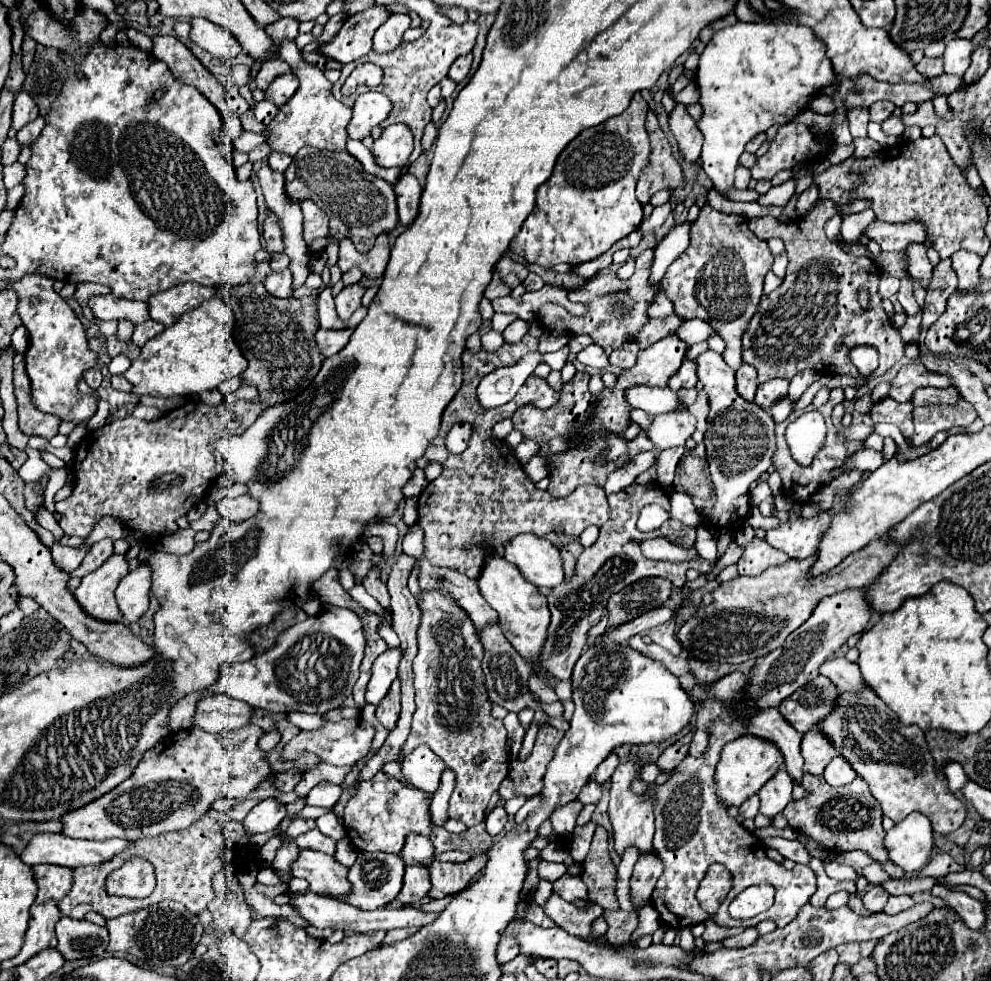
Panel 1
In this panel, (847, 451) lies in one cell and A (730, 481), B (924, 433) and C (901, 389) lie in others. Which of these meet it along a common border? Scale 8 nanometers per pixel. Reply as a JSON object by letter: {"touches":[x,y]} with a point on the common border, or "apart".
{"A":{"touches":[775,444]},"B":"apart","C":"apart"}

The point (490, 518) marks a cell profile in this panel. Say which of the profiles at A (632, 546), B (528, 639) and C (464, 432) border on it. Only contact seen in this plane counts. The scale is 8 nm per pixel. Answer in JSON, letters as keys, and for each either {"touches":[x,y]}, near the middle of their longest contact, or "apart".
{"A":{"touches":[608,511]},"B":{"touches":[484,562]},"C":{"touches":[468,442]}}

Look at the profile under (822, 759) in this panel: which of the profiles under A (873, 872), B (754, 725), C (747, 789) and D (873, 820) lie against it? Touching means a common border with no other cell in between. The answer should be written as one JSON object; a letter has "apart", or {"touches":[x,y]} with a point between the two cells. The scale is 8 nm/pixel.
{"A":"apart","B":{"touches":[802,754]},"C":"apart","D":{"touches":[813,774]}}

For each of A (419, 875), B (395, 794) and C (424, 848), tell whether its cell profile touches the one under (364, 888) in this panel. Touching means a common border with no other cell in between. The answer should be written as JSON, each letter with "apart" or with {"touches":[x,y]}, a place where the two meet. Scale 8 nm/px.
{"A":{"touches":[402,882]},"B":{"touches":[380,851]},"C":{"touches":[402,859]}}

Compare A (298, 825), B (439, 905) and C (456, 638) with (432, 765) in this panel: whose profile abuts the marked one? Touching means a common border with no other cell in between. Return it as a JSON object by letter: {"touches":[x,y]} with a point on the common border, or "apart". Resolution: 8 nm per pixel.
{"A":"apart","B":"apart","C":{"touches":[431,750]}}

